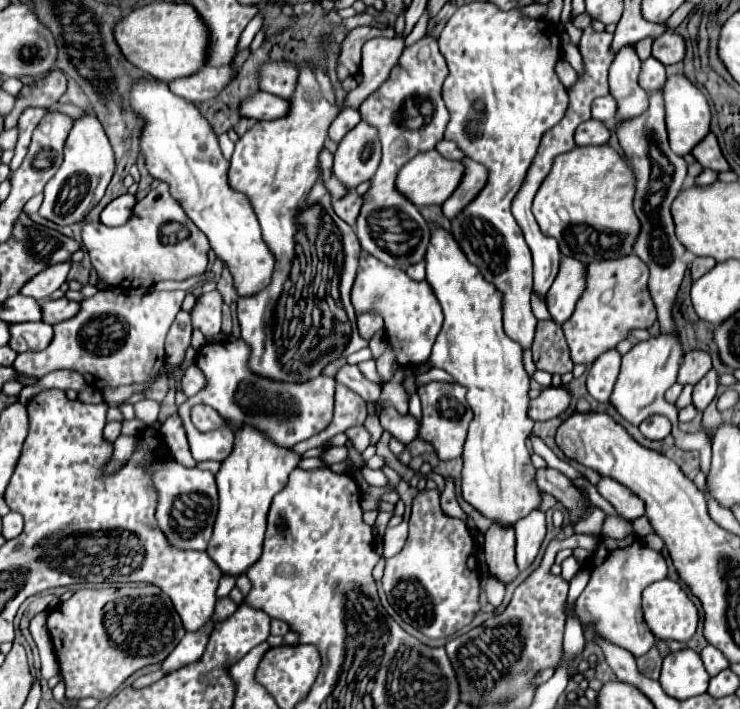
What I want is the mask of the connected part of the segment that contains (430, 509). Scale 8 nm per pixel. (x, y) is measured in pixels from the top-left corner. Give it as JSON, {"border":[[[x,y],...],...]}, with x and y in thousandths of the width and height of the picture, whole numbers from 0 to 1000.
{"border":[[[570,691],[557,708],[557,728],[554,728],[554,756],[546,773],[522,790],[516,827],[524,841],[527,855],[541,866],[546,877],[576,894],[578,900],[603,900],[622,886],[632,883],[641,866],[649,860],[646,852],[646,801],[641,784],[641,759],[630,739],[619,731],[608,731],[595,717],[592,691]]]}

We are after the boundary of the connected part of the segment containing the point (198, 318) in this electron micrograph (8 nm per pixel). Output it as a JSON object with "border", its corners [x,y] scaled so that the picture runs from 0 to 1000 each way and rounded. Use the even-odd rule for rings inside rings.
{"border":[[[286,409],[278,417],[273,417],[257,443],[259,443],[259,460],[270,463],[276,468],[278,480],[292,474],[297,468],[297,457],[300,457],[300,417],[297,417],[297,412]]]}

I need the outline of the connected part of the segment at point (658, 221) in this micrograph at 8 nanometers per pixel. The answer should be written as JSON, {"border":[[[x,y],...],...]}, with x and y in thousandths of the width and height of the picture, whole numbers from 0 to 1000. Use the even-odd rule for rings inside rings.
{"border":[[[892,127],[881,130],[873,161],[868,166],[857,166],[857,172],[846,172],[846,178],[832,178],[832,189],[843,212],[843,223],[859,251],[857,296],[865,307],[865,330],[857,344],[857,358],[878,378],[876,406],[889,437],[892,468],[916,471],[916,463],[908,449],[908,434],[911,434],[924,384],[930,378],[930,367],[927,367],[930,355],[911,330],[905,288],[911,285],[911,279],[924,262],[927,228],[919,220],[914,220],[903,206],[903,189],[900,189],[900,175],[897,175],[897,155],[895,155],[895,130]]]}

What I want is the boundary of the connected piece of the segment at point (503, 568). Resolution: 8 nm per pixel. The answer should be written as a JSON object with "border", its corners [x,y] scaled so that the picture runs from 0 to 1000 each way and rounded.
{"border":[[[662,742],[654,759],[654,790],[659,807],[681,827],[689,824],[700,812],[700,801],[695,793],[695,748]]]}

